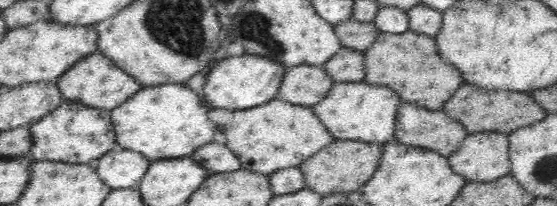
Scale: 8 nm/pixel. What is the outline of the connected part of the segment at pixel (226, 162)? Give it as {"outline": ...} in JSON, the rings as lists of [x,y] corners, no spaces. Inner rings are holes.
{"outline":[[[208,143],[206,146],[199,147],[194,154],[189,156],[209,171],[212,169],[212,173],[232,172],[242,168],[242,163],[238,159],[239,155],[234,155],[234,151],[218,143]]]}

